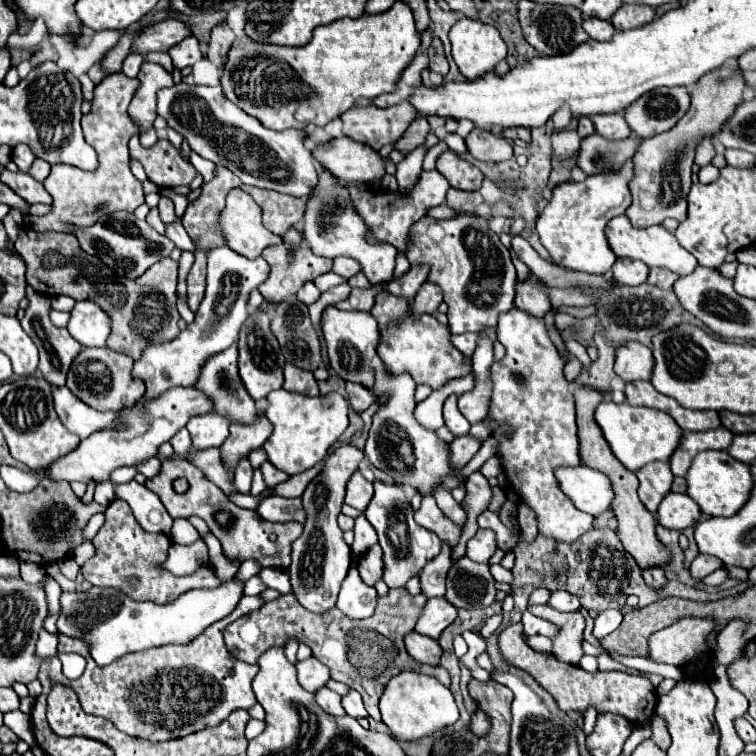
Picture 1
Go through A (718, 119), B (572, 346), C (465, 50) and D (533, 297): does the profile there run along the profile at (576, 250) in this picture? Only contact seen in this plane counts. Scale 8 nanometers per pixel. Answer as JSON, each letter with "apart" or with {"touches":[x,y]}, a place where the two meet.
{"A":{"touches":[628,187]},"B":"apart","C":"apart","D":"apart"}

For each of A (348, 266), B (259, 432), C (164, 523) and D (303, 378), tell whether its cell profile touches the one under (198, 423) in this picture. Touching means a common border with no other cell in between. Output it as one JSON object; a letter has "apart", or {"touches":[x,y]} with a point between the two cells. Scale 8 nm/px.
{"A":"apart","B":{"touches":[227,436]},"C":"apart","D":"apart"}

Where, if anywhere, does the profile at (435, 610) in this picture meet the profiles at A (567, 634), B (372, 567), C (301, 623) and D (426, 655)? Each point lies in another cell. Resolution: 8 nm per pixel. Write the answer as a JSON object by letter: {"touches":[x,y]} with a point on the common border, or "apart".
{"A":"apart","B":"apart","C":{"touches":[420,613]},"D":{"touches":[425,635]}}

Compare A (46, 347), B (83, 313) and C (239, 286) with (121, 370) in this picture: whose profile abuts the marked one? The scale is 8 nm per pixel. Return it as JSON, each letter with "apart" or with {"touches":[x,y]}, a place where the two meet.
{"A":{"touches":[70,366]},"B":{"touches":[93,346]},"C":{"touches":[137,379]}}

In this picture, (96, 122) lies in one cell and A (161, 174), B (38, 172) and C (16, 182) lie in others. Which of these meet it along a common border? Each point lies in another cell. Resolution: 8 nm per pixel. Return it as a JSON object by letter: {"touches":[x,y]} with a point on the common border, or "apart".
{"A":{"touches":[128,147]},"B":{"touches":[48,173]},"C":{"touches":[48,193]}}

